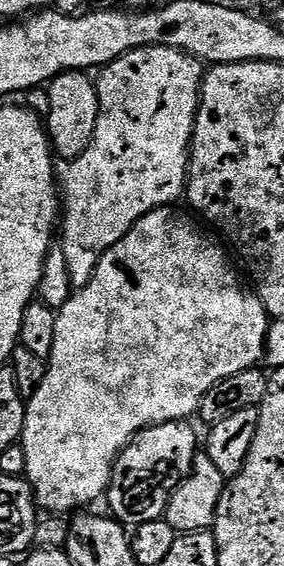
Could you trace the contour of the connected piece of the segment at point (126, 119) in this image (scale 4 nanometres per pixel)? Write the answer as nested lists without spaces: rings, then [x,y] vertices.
[[[161,45],[130,51],[99,70],[95,83],[100,110],[94,139],[82,155],[67,162],[58,173],[62,190],[62,233],[64,229],[58,248],[66,255],[73,290],[84,289],[90,283],[106,251],[121,241],[148,212],[171,206],[185,196],[192,132],[196,112],[200,110],[201,80],[201,62],[181,49]]]

